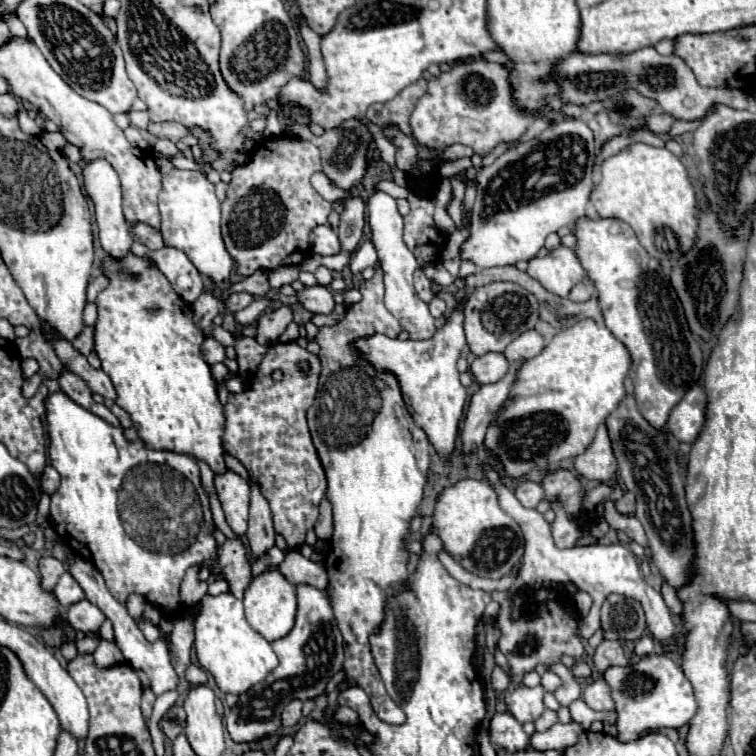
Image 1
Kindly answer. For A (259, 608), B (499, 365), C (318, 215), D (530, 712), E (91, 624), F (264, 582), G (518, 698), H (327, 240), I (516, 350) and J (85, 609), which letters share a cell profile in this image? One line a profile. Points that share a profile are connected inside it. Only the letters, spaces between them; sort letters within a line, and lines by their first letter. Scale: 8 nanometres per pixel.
A F
B
C
D G
E J
H
I

